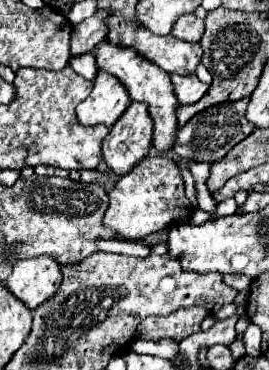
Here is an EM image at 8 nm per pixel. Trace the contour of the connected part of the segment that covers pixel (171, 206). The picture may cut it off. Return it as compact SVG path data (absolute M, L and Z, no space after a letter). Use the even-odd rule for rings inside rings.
M161 155L145 157L125 177L121 177L115 183L115 187L109 191L109 209L105 213L103 223L115 229L127 241L145 239L155 231L179 223L183 217L187 217L193 211L183 189L185 185L181 171L171 159Z

